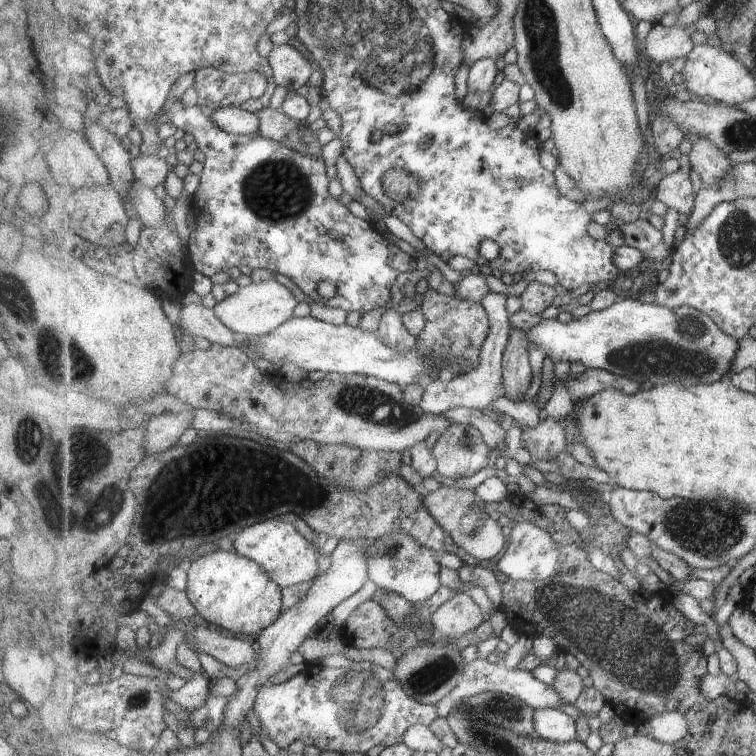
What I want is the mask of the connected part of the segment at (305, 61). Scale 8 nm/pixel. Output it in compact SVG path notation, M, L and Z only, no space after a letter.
M296 34L286 43L275 45L268 59L276 83L288 91L297 91L305 86L313 71L321 72L319 64Z

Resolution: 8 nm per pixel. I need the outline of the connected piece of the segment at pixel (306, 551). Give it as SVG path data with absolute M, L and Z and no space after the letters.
M277 519L261 521L241 529L241 532L234 536L232 545L237 553L259 563L281 588L309 580L313 582L320 574L314 544L299 532L293 523Z

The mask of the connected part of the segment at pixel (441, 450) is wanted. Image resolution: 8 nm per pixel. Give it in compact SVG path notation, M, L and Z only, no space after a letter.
M453 423L432 448L438 472L443 478L457 480L473 476L491 464L491 448L476 426Z

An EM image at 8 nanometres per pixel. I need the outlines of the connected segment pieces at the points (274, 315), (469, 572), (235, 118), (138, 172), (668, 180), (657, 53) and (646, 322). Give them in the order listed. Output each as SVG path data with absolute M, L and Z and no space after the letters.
M265 280L263 282L251 283L241 287L233 296L229 296L223 302L217 302L214 310L221 322L236 333L242 333L247 337L265 336L277 330L293 318L295 306L299 304L291 290L288 290L276 280Z
M463 563L462 566L456 569L459 574L459 579L470 585L478 586L486 592L486 596L494 608L498 608L502 603L501 583L489 568L481 565L468 565Z
M229 106L213 111L211 120L221 130L236 135L251 135L260 132L260 120L257 113L247 112L239 106Z
M139 154L132 159L136 178L147 188L157 188L159 184L167 183L167 176L171 171L172 162L159 158L159 155L145 156Z
M677 170L667 175L655 188L655 197L677 213L691 214L697 199L695 186L687 172Z
M659 23L654 24L650 30L644 52L654 66L685 58L696 46L687 27L666 27Z
M636 297L622 299L602 311L590 311L582 319L571 319L568 323L559 320L539 322L535 328L527 332L527 345L535 344L544 356L553 358L553 362L567 360L571 364L583 364L588 369L601 369L625 378L631 378L643 388L665 386L669 382L681 382L683 386L711 384L721 378L732 375L733 360L739 350L739 339L729 336L721 330L709 314L701 312L693 306L669 308L657 303L641 302Z

